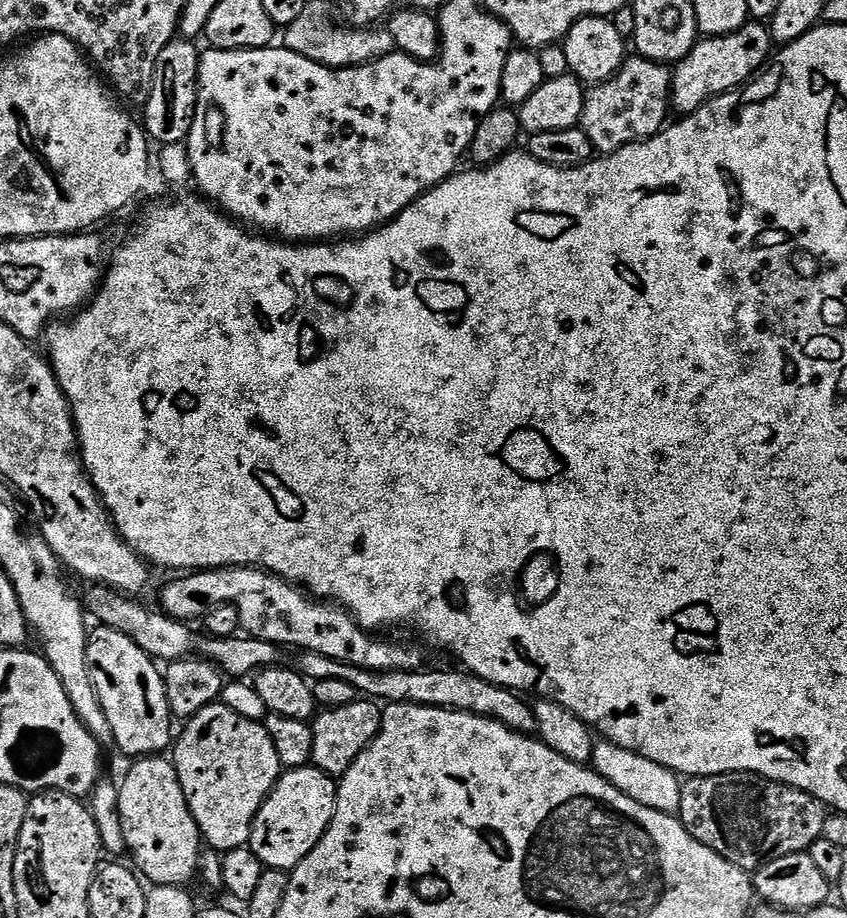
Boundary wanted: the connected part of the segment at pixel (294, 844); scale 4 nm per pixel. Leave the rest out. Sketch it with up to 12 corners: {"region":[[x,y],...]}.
{"region":[[281,775],[252,823],[265,869],[297,868],[336,813],[337,781]]}

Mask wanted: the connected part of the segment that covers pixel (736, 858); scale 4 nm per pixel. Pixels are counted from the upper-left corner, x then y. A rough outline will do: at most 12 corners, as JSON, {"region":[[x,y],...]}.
{"region":[[753,772],[683,781],[678,819],[752,874],[823,837],[829,809]]}

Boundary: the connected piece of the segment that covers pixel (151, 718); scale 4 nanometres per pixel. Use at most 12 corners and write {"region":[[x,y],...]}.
{"region":[[96,626],[90,682],[110,740],[167,753],[174,717],[157,661]]}

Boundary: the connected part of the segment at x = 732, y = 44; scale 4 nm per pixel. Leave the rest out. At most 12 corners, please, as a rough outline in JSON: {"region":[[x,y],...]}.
{"region":[[769,25],[704,36],[672,68],[687,114],[743,88],[769,63]]}

